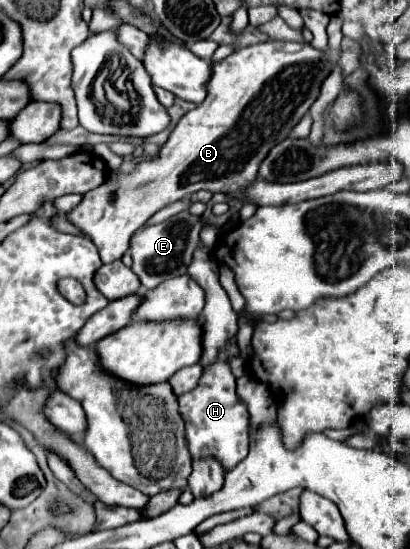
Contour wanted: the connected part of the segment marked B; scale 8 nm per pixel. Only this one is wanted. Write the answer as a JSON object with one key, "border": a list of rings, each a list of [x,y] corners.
{"border":[[[330,17],[330,49],[326,53],[310,53],[312,45],[288,41],[268,41],[234,51],[230,57],[216,65],[216,71],[212,73],[212,79],[208,83],[208,97],[204,99],[204,103],[180,119],[158,155],[150,161],[138,163],[133,171],[120,172],[120,175],[112,177],[108,183],[88,191],[84,199],[70,213],[66,213],[68,221],[92,239],[92,243],[98,247],[102,263],[112,263],[116,259],[122,259],[122,255],[128,251],[130,237],[134,235],[134,231],[138,231],[162,207],[180,201],[200,189],[234,195],[242,187],[250,185],[258,177],[260,163],[266,159],[268,151],[290,135],[290,131],[298,125],[298,121],[316,101],[322,79],[338,65],[342,37],[342,21]]]}

